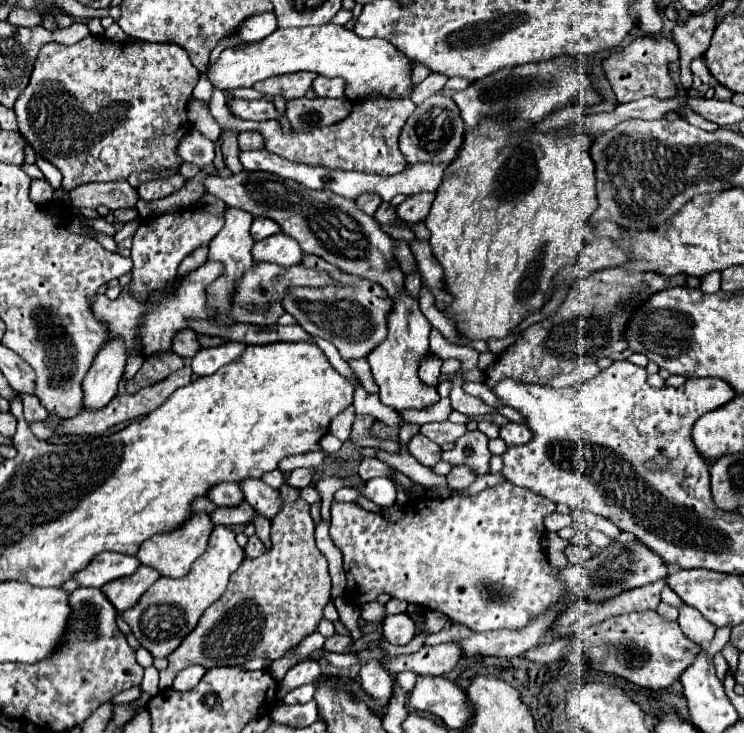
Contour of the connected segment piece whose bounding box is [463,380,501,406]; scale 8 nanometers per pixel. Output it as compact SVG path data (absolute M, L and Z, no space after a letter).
M463 382L463 390L469 394L469 396L475 396L475 398L479 398L479 400L483 400L485 404L489 404L489 406L501 406L499 402L497 402L497 398L491 394L491 390L489 390L489 386L485 384L485 382Z

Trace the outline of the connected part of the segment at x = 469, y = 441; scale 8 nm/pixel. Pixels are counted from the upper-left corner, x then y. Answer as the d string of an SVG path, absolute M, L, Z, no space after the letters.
M479 430L465 432L455 442L453 450L441 454L441 460L449 462L453 466L465 464L465 466L471 466L477 474L487 474L489 460L491 460L491 454L487 450L487 442L489 442L489 438Z

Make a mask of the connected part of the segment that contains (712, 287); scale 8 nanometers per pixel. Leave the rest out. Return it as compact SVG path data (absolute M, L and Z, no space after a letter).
M711 272L711 274L707 274L707 276L703 278L703 282L701 282L701 290L703 290L703 292L713 294L713 292L717 292L719 288L721 288L721 272Z

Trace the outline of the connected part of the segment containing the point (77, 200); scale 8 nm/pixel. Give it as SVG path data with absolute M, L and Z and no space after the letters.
M91 182L69 192L75 208L135 208L137 190L129 182Z

